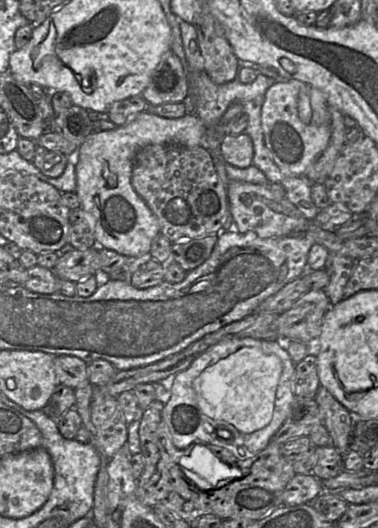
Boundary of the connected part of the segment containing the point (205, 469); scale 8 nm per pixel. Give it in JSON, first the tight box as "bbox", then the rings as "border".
{"bbox":[181,444,242,490],"border":[[[195,444],[190,447],[192,447],[190,455],[181,460],[181,466],[210,484],[211,490],[241,478],[242,471],[240,469],[229,467],[223,463],[206,445]]]}

